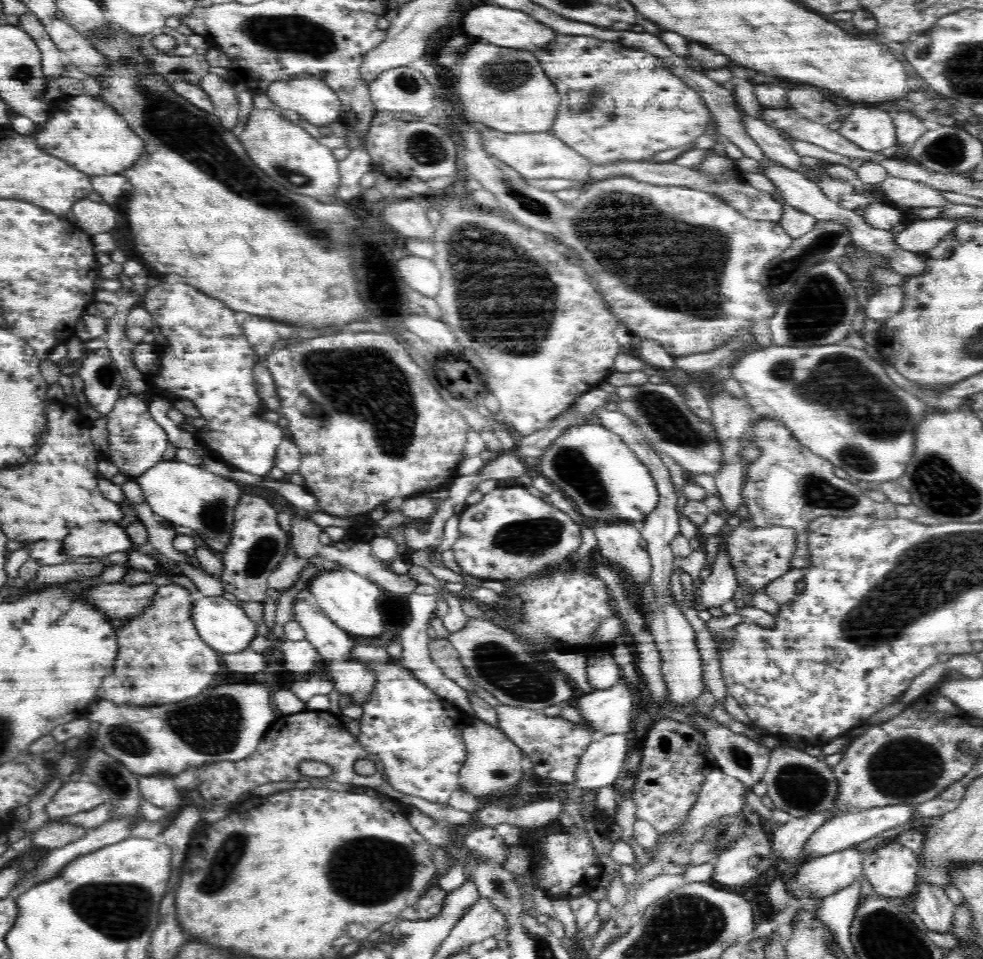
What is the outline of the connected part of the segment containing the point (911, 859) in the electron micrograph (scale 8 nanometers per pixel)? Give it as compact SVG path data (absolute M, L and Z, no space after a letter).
M894 840L865 861L864 878L879 895L905 898L916 886L917 869L916 853Z

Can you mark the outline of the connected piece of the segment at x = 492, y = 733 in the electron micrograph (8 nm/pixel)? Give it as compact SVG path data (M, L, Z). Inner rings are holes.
M478 718L463 728L462 739L466 747L467 760L460 770L459 787L474 794L477 798L487 795L510 794L514 792L522 778L531 778L535 766L499 727L492 726Z

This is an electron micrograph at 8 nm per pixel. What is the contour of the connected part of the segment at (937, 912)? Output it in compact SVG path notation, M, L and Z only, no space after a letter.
M920 883L917 886L914 912L920 916L928 930L940 934L951 931L954 911L955 905L942 887L930 883Z

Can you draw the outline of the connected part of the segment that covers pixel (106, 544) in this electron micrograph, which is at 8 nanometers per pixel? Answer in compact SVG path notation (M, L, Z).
M94 522L78 528L71 528L63 539L62 554L68 556L108 556L114 552L133 549L128 535L115 522Z

